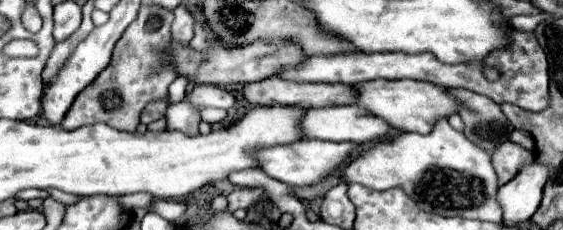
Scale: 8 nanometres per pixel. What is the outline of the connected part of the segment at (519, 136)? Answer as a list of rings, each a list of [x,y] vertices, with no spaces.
[[[514,129],[512,135],[510,135],[510,141],[520,145],[520,147],[524,147],[524,149],[530,149],[530,151],[534,149],[534,141],[532,141],[530,133],[524,133],[522,129]]]

